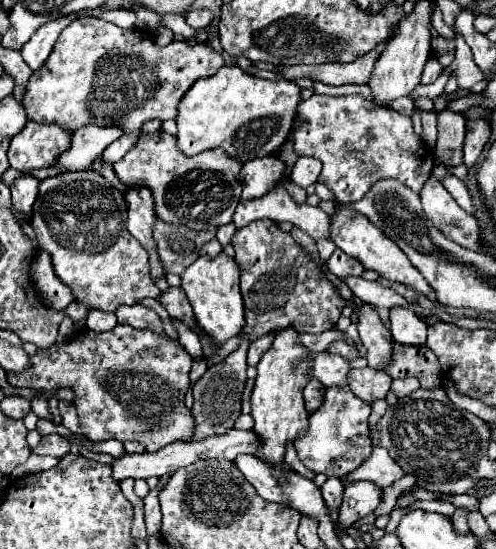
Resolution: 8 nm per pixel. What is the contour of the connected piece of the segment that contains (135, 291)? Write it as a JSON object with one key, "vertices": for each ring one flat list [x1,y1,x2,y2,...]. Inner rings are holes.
{"vertices":[[93,170,65,172,39,182,39,196,33,206,31,226,39,248,51,254,53,270,67,284,79,302,87,302,99,310,115,312,121,304,137,304,141,298,157,298,161,290,149,276,147,252,127,232,127,202,123,194]]}

